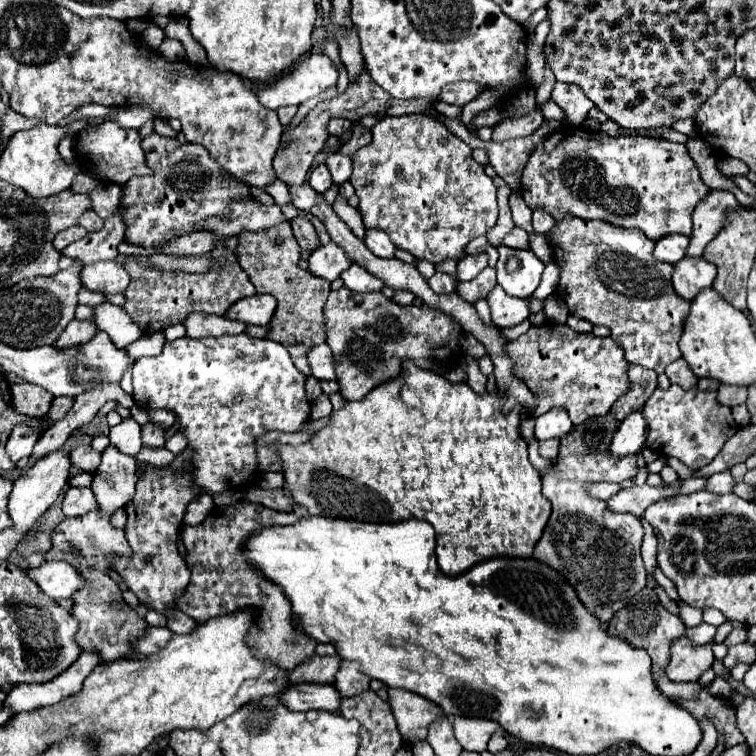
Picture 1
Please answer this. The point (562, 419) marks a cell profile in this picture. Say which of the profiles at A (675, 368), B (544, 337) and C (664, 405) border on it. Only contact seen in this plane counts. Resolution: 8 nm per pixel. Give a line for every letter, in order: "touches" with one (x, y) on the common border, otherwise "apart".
A: apart
B: touches (558, 407)
C: apart

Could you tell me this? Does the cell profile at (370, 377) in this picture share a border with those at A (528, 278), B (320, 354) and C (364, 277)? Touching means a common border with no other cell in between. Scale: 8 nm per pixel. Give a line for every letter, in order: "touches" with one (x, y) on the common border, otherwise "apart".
A: apart
B: touches (333, 359)
C: touches (361, 292)

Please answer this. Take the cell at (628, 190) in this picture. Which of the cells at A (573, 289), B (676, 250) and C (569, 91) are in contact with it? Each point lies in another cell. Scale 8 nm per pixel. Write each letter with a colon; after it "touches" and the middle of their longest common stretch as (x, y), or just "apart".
A: touches (608, 223)
B: touches (673, 233)
C: touches (573, 125)

